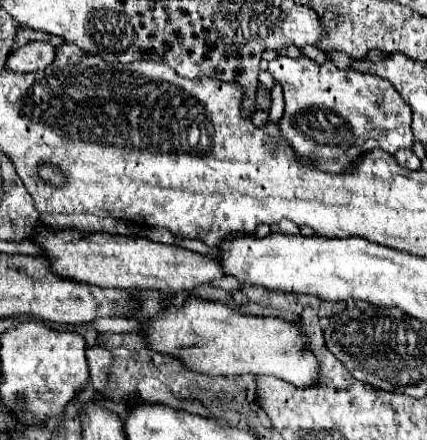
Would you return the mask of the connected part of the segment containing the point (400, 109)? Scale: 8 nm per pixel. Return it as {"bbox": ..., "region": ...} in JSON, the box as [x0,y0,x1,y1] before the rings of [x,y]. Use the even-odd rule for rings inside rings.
{"bbox":[269,55,411,173],"region":[[[305,55],[299,59],[273,59],[269,63],[269,73],[283,85],[285,113],[279,125],[285,139],[319,169],[339,173],[351,165],[355,157],[375,147],[389,155],[397,149],[411,147],[411,109],[383,77],[373,77],[353,67],[341,71],[331,61],[315,65]]]}

